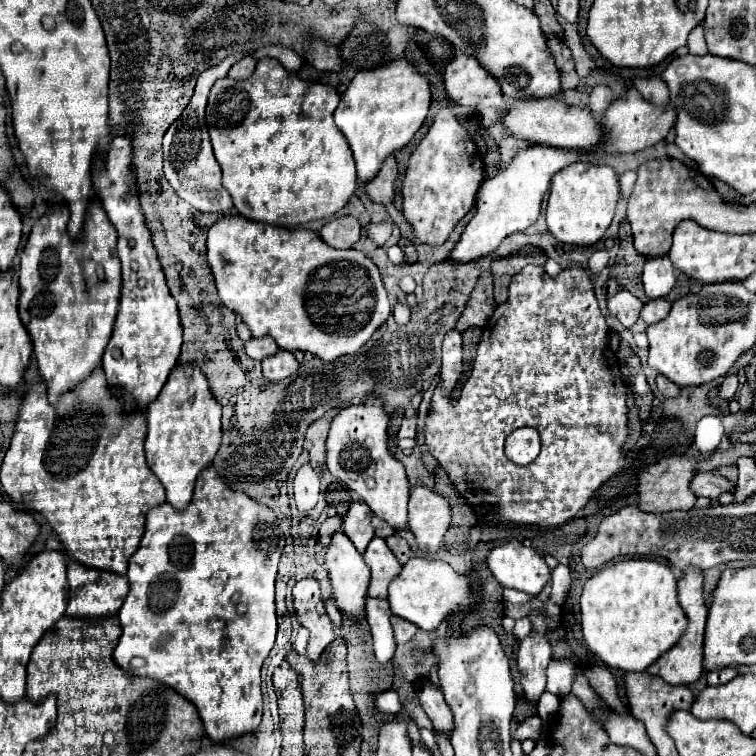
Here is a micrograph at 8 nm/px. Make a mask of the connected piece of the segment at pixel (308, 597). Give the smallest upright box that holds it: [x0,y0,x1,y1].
[293,577,335,661]

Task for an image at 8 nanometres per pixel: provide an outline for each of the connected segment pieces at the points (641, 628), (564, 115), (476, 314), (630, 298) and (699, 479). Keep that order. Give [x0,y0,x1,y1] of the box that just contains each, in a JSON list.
[[581,559,687,671],[503,97,599,151],[457,277,495,333],[609,289,643,327],[691,473,735,499]]

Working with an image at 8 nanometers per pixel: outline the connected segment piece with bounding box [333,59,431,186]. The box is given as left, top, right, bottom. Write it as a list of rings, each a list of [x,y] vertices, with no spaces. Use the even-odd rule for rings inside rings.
[[[407,59],[387,61],[373,69],[363,69],[353,77],[333,117],[353,151],[360,186],[375,177],[385,157],[399,151],[413,139],[427,117],[429,103],[429,81]]]

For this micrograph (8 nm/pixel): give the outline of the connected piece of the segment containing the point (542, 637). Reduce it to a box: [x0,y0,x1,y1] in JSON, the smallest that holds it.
[517,613,551,703]

